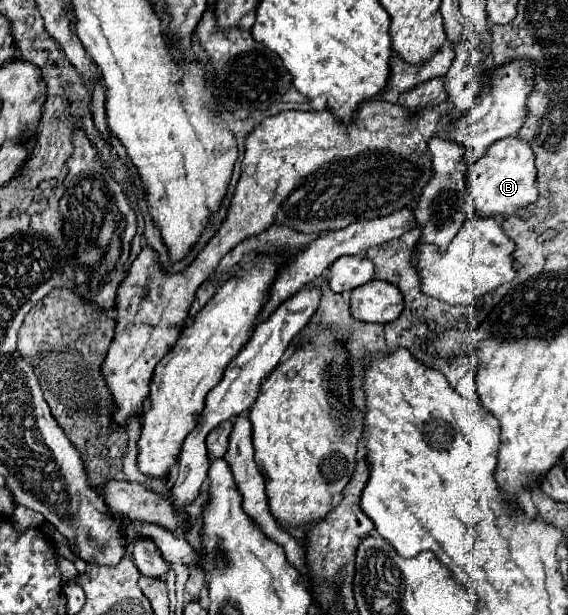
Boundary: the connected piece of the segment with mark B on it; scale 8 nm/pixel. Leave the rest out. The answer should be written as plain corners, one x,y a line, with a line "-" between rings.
507,136
493,142
487,148
487,154
469,166
467,170
467,186
473,194
473,204
479,216
505,216
515,214
521,208
533,204
537,200
537,184
535,184
535,154
529,142
523,142
519,136

